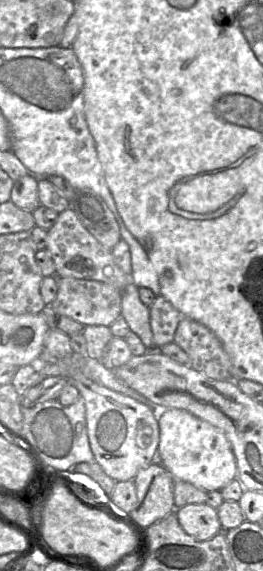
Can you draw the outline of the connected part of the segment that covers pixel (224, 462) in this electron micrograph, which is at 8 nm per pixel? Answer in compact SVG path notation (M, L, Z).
M167 409L163 411L158 417L158 426L158 461L174 479L193 484L206 492L222 490L231 481L237 479L236 459L230 442L221 430L181 409Z

